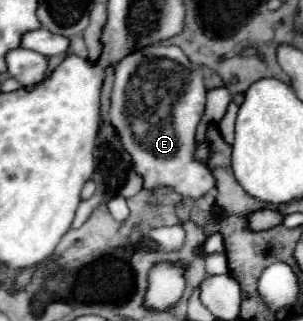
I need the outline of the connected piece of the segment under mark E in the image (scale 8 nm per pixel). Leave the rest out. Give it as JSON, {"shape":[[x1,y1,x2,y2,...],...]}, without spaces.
{"shape":[[148,46,140,52,132,52,116,66,110,122,118,130,124,150,132,154,136,172,144,178,144,188,166,186,178,194,200,198,216,188,216,180,206,164,194,160,194,136,196,126,204,114,206,86,200,72,192,66,188,56,178,46]]}

